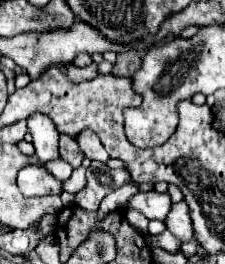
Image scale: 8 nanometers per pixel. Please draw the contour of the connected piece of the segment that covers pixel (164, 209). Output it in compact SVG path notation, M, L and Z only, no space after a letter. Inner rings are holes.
M155 190L137 192L125 204L125 210L131 210L131 208L139 210L149 220L165 220L165 216L171 208L171 200L169 200L169 194L159 194Z

